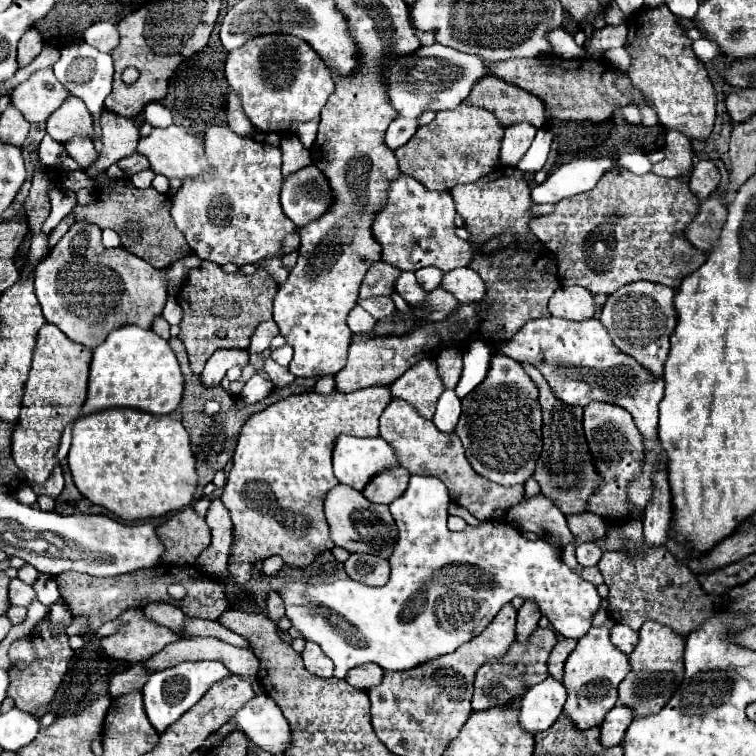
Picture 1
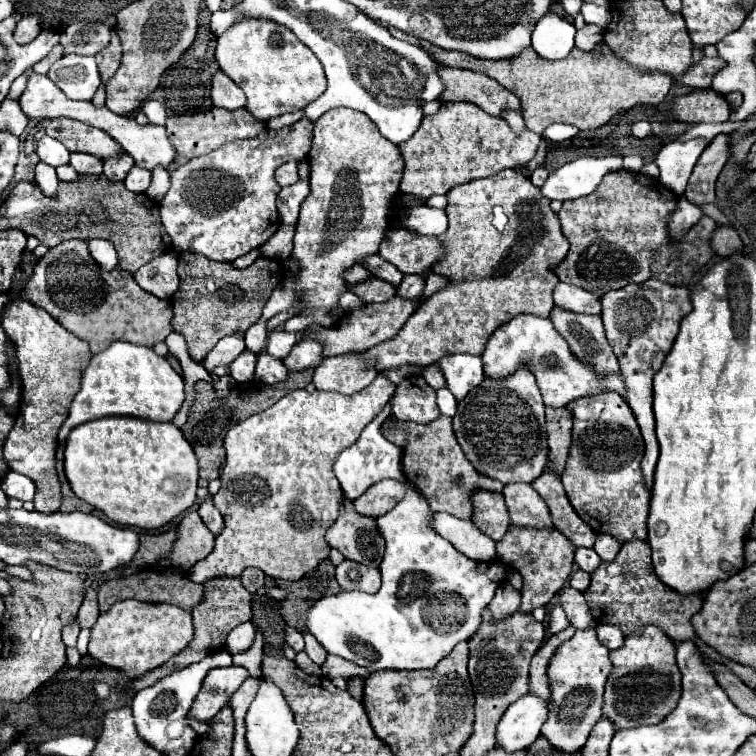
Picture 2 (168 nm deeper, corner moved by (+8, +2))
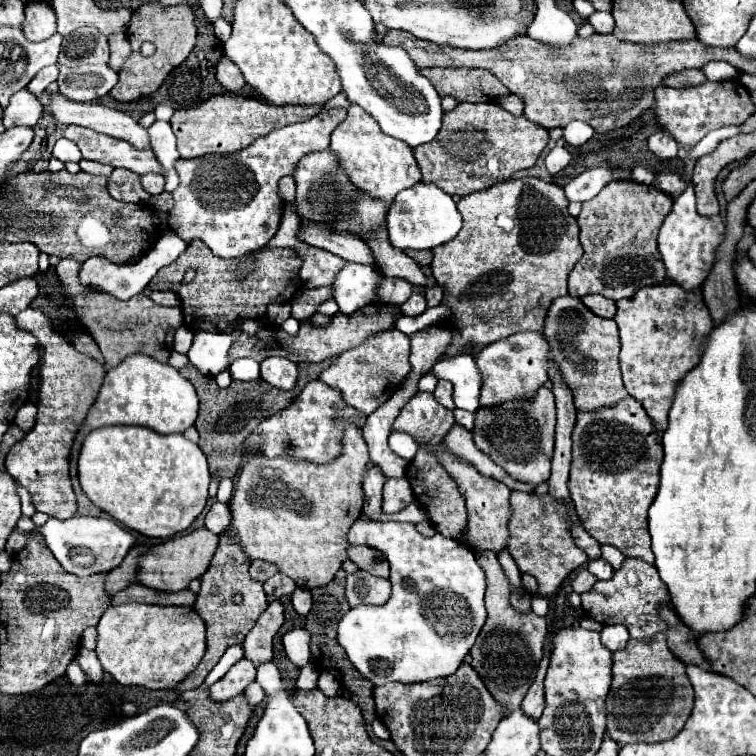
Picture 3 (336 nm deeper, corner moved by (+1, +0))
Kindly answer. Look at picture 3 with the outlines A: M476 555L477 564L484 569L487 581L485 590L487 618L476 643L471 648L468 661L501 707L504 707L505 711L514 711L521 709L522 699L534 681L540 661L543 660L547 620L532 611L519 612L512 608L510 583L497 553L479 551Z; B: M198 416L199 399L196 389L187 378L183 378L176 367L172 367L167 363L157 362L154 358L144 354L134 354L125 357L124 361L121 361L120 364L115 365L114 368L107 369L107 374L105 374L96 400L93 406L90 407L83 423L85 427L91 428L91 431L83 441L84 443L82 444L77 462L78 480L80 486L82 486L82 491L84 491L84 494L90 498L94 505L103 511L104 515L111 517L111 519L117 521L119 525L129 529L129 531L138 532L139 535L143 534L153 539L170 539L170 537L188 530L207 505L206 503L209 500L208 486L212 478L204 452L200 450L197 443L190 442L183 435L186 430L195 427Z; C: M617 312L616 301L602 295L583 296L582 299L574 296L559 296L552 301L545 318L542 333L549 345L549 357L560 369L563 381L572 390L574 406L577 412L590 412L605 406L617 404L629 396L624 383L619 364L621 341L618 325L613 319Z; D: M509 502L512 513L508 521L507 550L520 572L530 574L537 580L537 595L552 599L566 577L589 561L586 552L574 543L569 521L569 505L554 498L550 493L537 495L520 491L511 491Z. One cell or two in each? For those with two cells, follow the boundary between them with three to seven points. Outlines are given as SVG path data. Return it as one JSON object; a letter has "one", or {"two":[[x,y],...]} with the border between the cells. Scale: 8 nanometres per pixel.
{"A":"one","B":{"two":[[91,430],[103,425],[129,424],[144,425],[165,434],[182,434]]},"C":{"two":[[581,299],[597,315],[612,319]]},"D":"one"}

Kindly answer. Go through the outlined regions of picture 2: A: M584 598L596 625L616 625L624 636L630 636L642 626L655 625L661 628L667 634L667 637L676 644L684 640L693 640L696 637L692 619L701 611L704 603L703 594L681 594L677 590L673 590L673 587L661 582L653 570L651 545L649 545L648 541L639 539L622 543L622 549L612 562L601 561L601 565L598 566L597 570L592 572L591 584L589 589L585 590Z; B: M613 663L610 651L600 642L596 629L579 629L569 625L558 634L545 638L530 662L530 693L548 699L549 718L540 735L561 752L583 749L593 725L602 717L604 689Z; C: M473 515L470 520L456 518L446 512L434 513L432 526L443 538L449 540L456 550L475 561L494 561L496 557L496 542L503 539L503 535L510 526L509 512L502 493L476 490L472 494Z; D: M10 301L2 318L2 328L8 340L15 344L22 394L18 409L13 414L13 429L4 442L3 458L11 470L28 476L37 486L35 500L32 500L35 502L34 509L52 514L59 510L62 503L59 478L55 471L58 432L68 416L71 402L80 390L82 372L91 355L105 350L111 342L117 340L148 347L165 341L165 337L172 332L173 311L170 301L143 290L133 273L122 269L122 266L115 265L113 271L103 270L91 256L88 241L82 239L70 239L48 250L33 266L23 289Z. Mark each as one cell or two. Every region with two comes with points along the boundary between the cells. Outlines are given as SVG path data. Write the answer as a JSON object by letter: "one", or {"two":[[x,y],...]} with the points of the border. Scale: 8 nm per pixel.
{"A":"one","B":{"two":[[576,630],[552,654],[548,662],[546,674],[550,689],[549,699]]},"C":{"two":[[472,519],[473,523],[495,543]]},"D":{"two":[[16,297],[42,307],[68,331],[82,339],[92,353]]}}

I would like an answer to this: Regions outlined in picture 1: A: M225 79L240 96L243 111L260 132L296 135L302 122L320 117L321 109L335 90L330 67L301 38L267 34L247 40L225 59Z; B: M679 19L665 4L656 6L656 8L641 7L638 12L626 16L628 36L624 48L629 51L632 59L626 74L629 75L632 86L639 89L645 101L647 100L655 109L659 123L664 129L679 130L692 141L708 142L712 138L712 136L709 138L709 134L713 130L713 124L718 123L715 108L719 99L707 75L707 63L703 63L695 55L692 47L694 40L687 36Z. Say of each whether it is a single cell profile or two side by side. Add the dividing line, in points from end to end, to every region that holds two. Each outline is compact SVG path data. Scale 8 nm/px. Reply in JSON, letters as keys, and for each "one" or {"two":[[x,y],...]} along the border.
{"A":"one","B":"one"}

